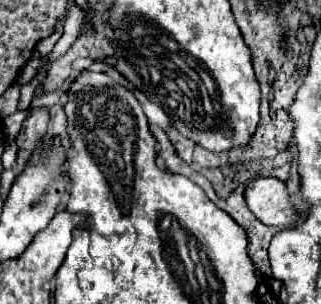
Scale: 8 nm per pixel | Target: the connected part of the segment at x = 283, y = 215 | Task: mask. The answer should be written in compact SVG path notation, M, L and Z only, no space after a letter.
M261 177L251 181L245 189L245 201L253 215L265 225L285 229L295 225L299 219L299 211L287 193L285 181L277 177Z

